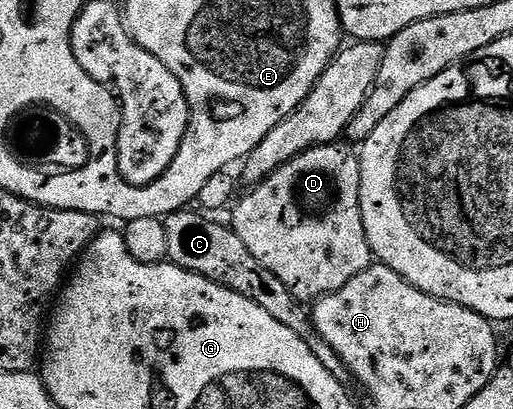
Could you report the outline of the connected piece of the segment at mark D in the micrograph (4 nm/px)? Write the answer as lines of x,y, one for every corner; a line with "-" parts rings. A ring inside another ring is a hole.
333,143
302,151
267,179
251,186
231,210
231,229
301,303
315,303
346,287
354,275
374,264
362,227
360,159
347,147

